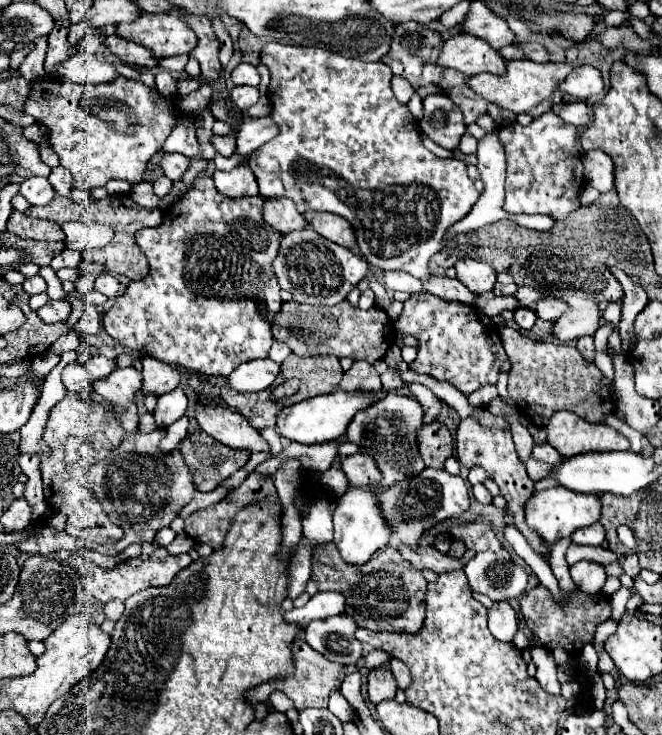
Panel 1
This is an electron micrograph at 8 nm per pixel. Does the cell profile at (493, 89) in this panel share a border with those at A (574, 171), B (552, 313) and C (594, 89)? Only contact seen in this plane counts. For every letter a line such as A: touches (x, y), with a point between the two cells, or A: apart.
A: touches (542, 113)
B: apart
C: touches (564, 91)

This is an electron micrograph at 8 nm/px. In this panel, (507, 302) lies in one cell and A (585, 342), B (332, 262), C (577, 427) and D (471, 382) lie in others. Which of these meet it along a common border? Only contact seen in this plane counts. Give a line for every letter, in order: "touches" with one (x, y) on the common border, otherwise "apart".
A: apart
B: apart
C: apart
D: touches (482, 310)

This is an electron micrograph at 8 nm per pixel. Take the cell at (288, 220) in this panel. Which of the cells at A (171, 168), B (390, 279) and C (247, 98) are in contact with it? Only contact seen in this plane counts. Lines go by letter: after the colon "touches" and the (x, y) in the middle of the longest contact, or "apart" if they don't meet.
A: apart
B: apart
C: apart

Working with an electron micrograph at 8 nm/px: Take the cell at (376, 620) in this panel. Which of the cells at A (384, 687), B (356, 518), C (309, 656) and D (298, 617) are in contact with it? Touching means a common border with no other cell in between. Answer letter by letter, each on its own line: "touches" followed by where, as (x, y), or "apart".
A: apart
B: touches (351, 562)
C: apart
D: touches (339, 593)

